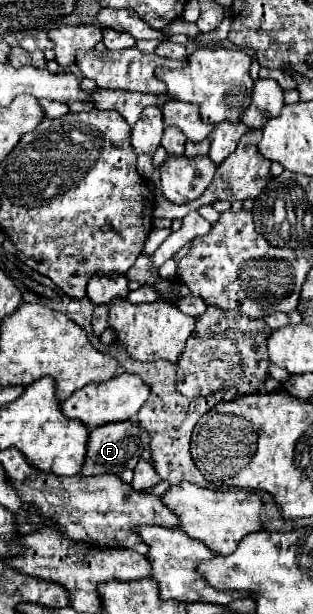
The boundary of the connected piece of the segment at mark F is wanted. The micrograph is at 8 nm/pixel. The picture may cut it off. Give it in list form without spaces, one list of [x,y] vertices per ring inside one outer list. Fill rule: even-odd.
[[[110,422],[90,432],[88,440],[88,452],[86,462],[82,468],[84,476],[96,476],[96,474],[122,474],[126,468],[134,468],[140,460],[142,452],[150,444],[150,434],[142,426],[134,422]]]

